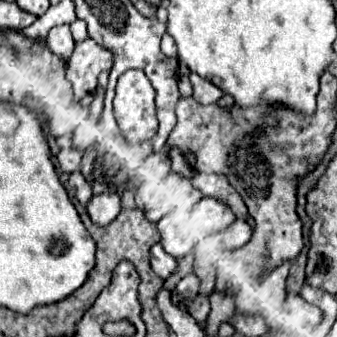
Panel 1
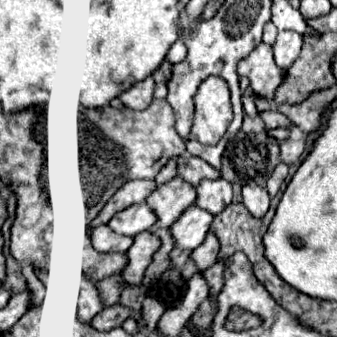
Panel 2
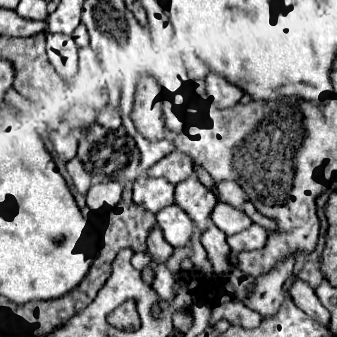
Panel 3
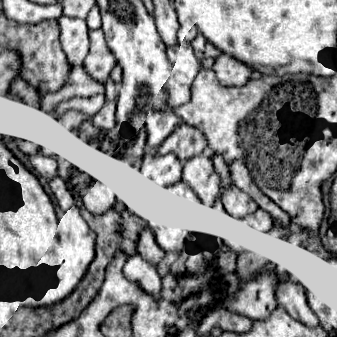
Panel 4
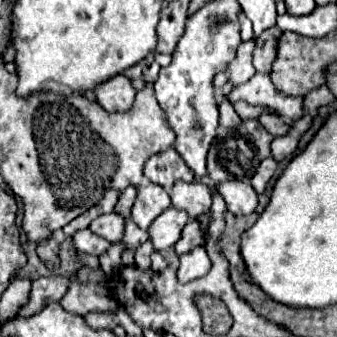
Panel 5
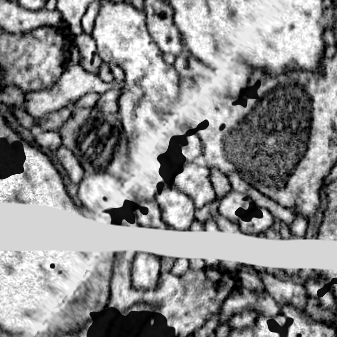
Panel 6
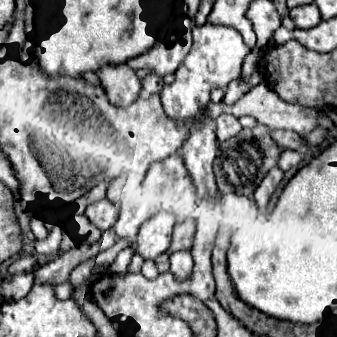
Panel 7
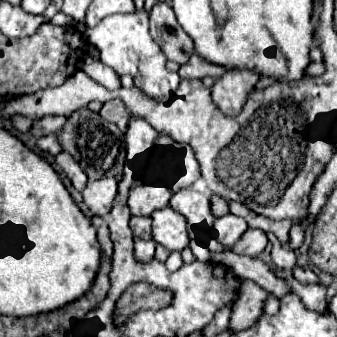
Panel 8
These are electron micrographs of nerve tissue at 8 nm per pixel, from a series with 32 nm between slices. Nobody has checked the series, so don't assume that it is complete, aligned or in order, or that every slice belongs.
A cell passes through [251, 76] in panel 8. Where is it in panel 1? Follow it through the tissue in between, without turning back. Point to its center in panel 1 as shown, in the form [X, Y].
[204, 93]

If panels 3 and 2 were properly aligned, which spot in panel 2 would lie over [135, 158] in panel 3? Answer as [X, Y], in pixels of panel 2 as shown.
[228, 160]

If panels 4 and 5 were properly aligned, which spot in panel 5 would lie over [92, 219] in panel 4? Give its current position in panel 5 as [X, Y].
[246, 221]

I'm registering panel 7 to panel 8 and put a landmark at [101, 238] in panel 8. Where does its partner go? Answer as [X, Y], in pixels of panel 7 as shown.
[224, 245]

